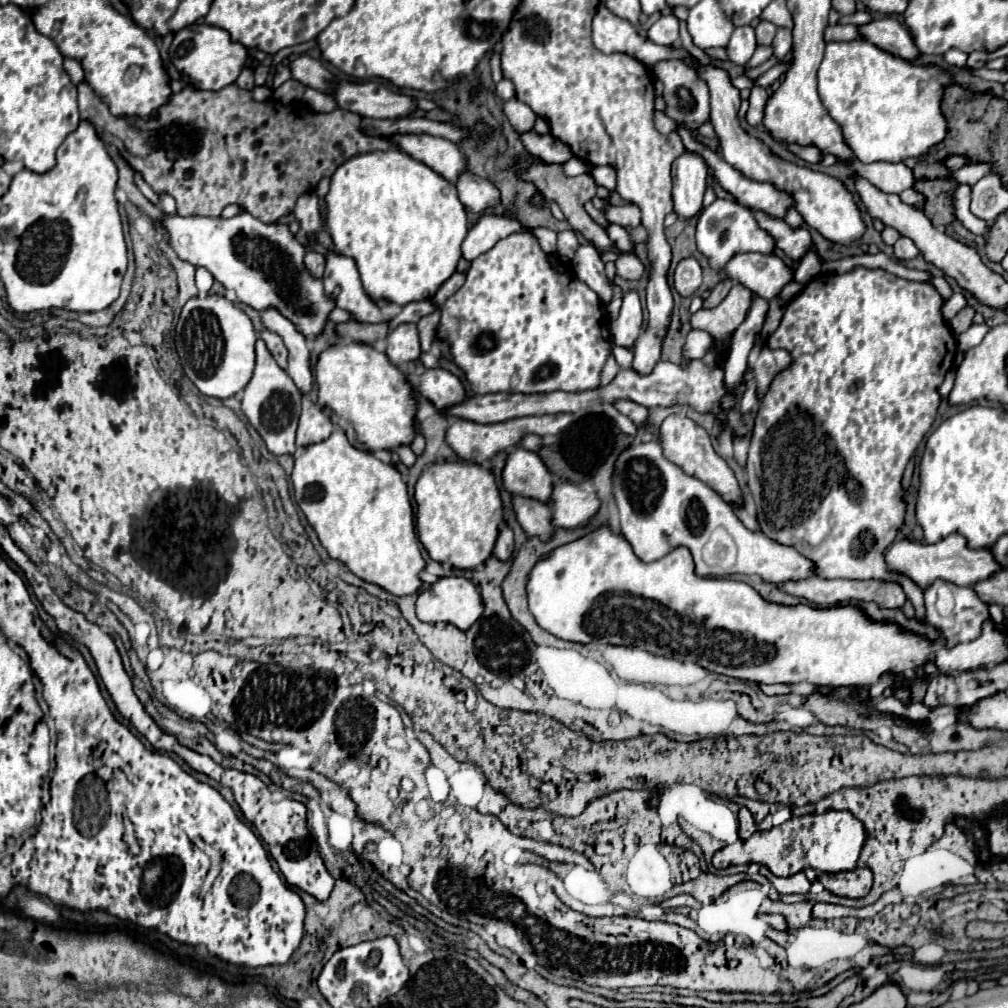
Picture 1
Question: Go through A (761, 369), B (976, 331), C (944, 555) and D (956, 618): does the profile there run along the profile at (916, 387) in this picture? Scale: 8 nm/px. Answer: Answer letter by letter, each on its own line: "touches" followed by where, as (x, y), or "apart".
A: touches (781, 368)
B: touches (956, 342)
C: touches (895, 570)
D: touches (924, 604)

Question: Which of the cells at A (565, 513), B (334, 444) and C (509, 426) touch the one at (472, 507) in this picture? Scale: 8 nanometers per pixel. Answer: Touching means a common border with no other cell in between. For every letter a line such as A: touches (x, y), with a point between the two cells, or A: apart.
A: apart
B: touches (416, 531)
C: touches (471, 462)

